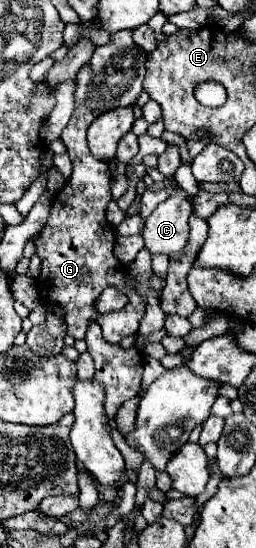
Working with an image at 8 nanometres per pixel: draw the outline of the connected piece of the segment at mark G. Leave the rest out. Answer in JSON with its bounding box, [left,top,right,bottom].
[36,29,146,343]

